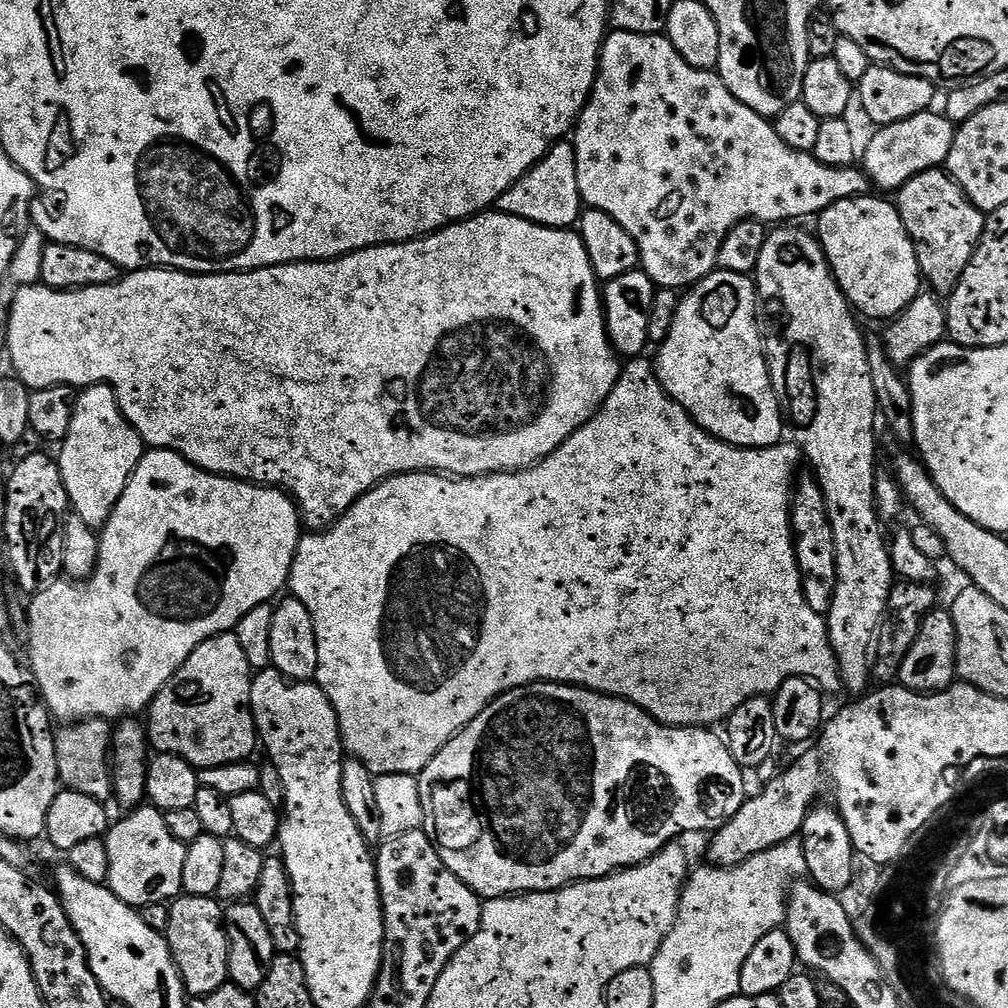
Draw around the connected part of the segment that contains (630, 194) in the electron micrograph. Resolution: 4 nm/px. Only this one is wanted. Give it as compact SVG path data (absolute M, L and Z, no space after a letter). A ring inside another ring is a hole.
M609 31L604 38L604 45L600 51L600 68L596 72L596 81L592 87L592 94L588 97L588 104L580 111L580 118L574 125L574 143L576 145L576 161L578 162L578 190L580 191L580 199L588 208L597 208L602 210L602 214L610 214L610 218L614 218L614 222L618 222L618 226L622 226L622 230L626 230L626 234L630 234L630 238L634 238L634 242L638 246L638 254L640 255L639 267L644 271L650 279L656 283L657 288L674 288L677 290L687 290L700 280L705 280L711 272L717 271L716 259L718 258L718 250L722 250L722 242L726 238L726 234L730 234L730 230L734 230L734 226L738 226L738 222L743 220L759 220L765 226L780 226L785 222L800 222L803 216L819 217L834 202L842 202L851 196L866 196L873 191L874 185L869 180L866 173L859 167L850 168L831 168L822 162L818 162L811 152L795 152L790 146L786 146L786 142L782 142L782 138L778 138L775 123L769 117L759 116L754 110L750 110L750 106L746 106L738 98L734 98L734 94L723 84L719 75L715 71L705 70L703 68L695 68L690 66L678 54L678 50L674 50L674 46L668 40L667 35L657 34L647 36L646 34L634 34L633 32Z

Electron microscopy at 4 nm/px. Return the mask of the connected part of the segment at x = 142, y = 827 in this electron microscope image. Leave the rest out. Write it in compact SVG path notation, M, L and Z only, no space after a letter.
M136 806L129 816L113 823L103 837L110 854L110 874L106 887L122 902L143 910L151 904L168 904L181 895L182 865L188 845L178 842L166 826L164 813L151 806Z

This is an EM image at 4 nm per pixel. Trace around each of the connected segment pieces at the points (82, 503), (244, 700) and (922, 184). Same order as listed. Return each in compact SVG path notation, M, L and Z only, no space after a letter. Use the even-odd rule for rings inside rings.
M92 384L76 396L74 418L59 448L58 463L71 511L86 526L103 529L146 451L132 423L121 414L111 384Z
M235 631L202 642L146 709L149 745L165 756L181 756L197 770L247 761L258 748L252 717L253 675Z
M931 168L910 178L910 182L903 184L895 193L894 203L896 209L900 211L902 226L906 226L906 234L910 234L916 247L920 275L926 281L927 287L941 297L951 296L958 286L966 266L970 266L970 258L976 252L980 239L984 237L985 213L978 211L968 201L966 194L958 186L958 182L954 182L954 178L940 168Z

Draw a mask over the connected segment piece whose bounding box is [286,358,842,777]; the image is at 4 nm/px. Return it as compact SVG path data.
M632 358L623 365L618 382L614 390L606 398L606 402L596 413L590 417L583 426L554 454L547 456L542 462L538 462L529 468L523 468L517 472L495 472L489 476L462 476L454 477L439 472L407 472L390 476L381 484L366 493L346 514L330 528L323 530L312 530L301 535L300 544L296 547L292 569L288 575L286 585L291 599L302 602L306 610L310 610L310 618L314 618L314 634L318 642L318 670L316 671L315 683L326 694L326 698L334 706L338 726L340 727L340 739L342 747L348 756L358 758L370 770L373 776L385 776L386 774L410 774L416 776L428 765L451 740L459 734L490 702L494 702L503 692L509 692L515 688L521 688L527 684L539 684L551 682L554 684L579 684L581 688L589 688L591 692L605 692L608 696L617 696L623 700L629 700L631 704L637 704L643 712L650 714L658 722L669 724L671 728L708 728L716 726L716 723L727 721L738 706L742 706L752 696L771 697L787 679L800 678L812 681L825 693L841 691L842 681L840 679L840 667L836 661L836 655L832 649L832 643L828 637L828 622L825 617L820 616L810 606L806 606L804 597L804 580L800 577L798 562L796 561L796 542L792 538L792 493L794 481L797 479L796 463L801 463L802 453L799 448L788 442L781 442L774 448L736 448L732 444L724 444L715 440L708 432L703 432L691 418L688 412L678 406L666 394L661 386L660 379L656 376L653 361L648 358Z

